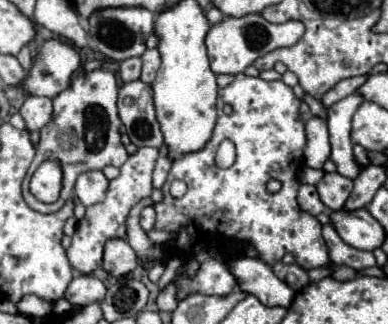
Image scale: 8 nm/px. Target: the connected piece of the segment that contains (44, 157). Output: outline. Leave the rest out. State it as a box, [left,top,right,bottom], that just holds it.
[23,69,129,213]

